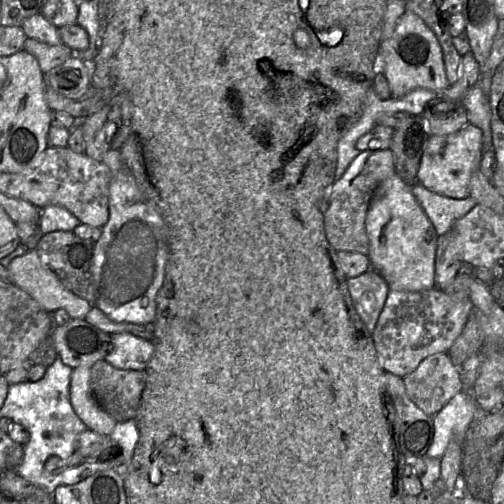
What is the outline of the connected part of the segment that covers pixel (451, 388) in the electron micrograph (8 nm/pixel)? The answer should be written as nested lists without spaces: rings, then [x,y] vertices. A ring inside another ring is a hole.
[[[447,353],[435,354],[424,359],[412,373],[403,378],[403,382],[409,399],[431,417],[463,391],[460,369],[453,365]]]

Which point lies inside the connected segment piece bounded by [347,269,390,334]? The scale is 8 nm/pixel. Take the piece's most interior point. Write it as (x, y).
(369, 291)

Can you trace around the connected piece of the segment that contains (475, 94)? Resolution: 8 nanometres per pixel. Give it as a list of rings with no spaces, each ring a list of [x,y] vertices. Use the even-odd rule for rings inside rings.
[[[479,84],[474,86],[462,100],[469,122],[486,132],[486,146],[483,146],[483,153],[494,150],[492,135],[488,133],[489,130],[492,131],[492,110],[489,103],[488,96],[485,95]]]

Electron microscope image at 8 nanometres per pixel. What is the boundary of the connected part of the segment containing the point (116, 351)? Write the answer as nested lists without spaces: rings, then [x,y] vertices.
[[[127,332],[110,334],[111,348],[105,357],[109,364],[127,370],[145,370],[155,352],[152,340]]]

